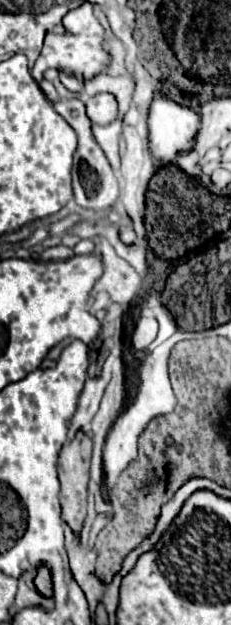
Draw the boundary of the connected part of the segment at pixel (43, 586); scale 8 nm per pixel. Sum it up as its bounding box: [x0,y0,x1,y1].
[35,567,53,597]

